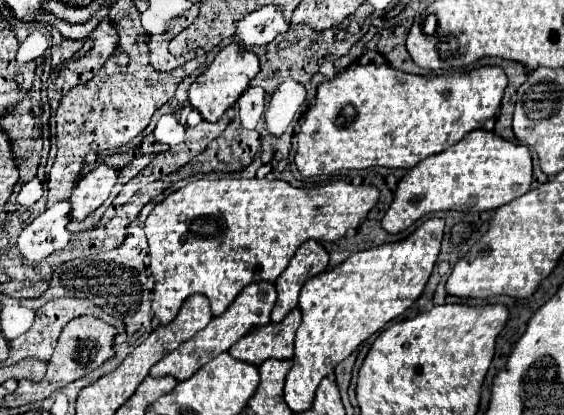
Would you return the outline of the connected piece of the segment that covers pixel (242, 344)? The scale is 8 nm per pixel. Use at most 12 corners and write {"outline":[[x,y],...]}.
{"outline":[[300,310],[236,342],[228,354],[260,366],[292,358]]}

